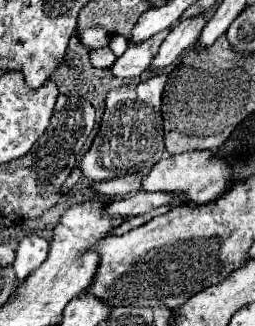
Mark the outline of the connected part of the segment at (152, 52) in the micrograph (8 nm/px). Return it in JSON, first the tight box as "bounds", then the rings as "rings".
{"bounds":[110,29,170,77],"rings":[[[164,29],[162,33],[156,33],[154,37],[146,39],[146,41],[140,41],[140,43],[132,43],[128,41],[128,49],[124,51],[124,55],[120,59],[114,61],[114,65],[110,67],[112,75],[116,77],[140,77],[150,61],[158,55],[158,47],[162,45],[162,41],[166,39],[166,35],[170,33],[170,29]]]}

